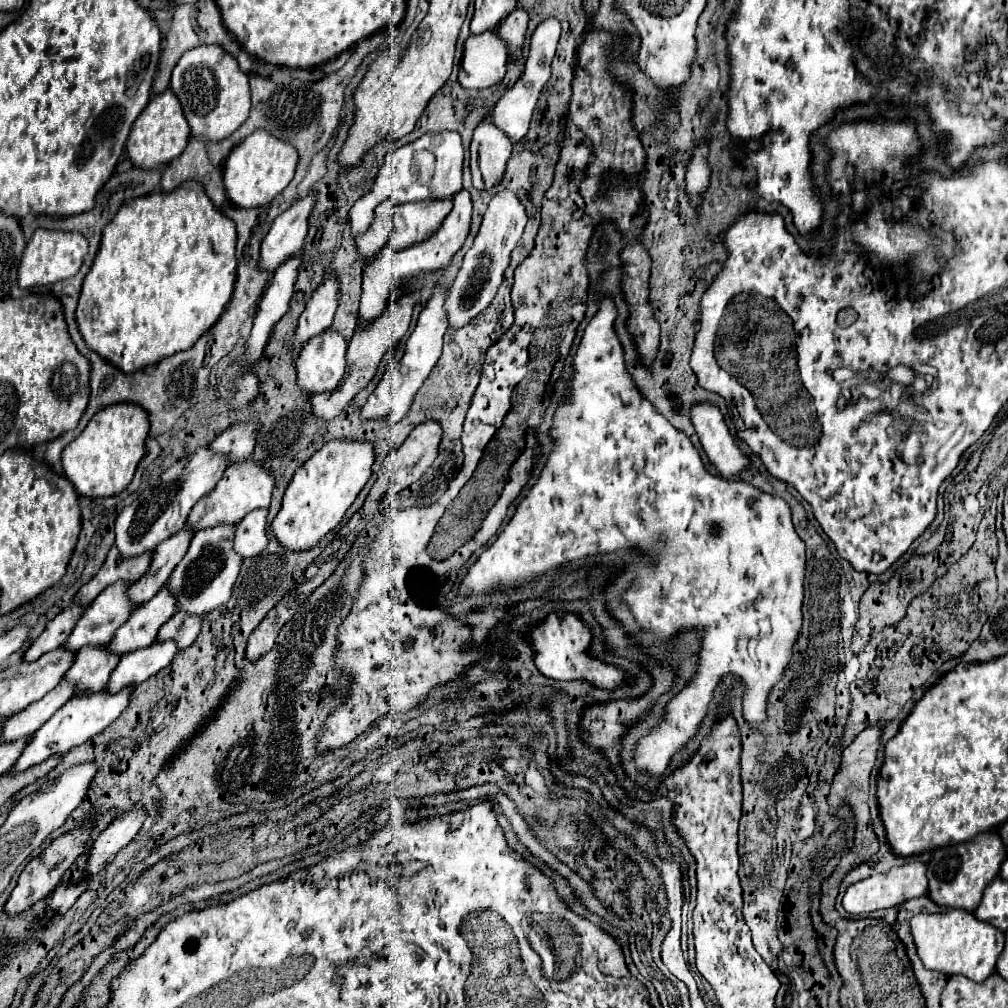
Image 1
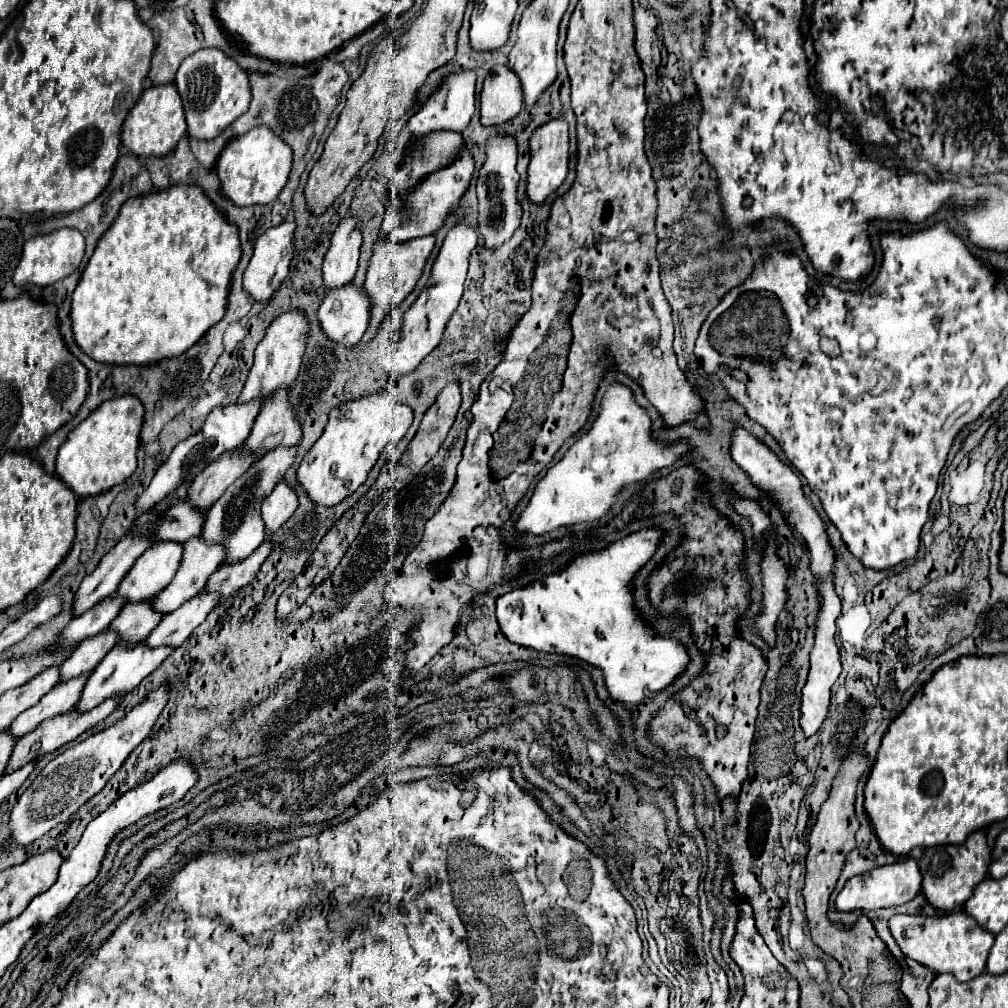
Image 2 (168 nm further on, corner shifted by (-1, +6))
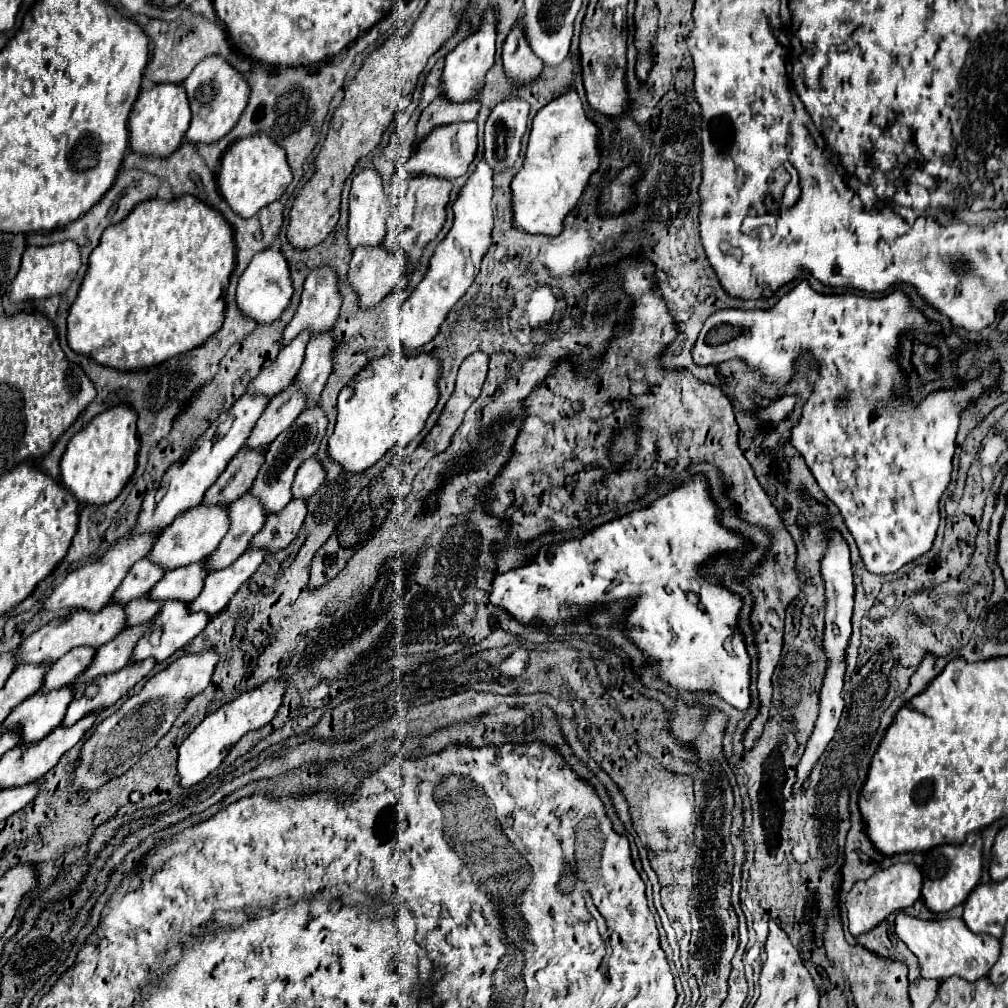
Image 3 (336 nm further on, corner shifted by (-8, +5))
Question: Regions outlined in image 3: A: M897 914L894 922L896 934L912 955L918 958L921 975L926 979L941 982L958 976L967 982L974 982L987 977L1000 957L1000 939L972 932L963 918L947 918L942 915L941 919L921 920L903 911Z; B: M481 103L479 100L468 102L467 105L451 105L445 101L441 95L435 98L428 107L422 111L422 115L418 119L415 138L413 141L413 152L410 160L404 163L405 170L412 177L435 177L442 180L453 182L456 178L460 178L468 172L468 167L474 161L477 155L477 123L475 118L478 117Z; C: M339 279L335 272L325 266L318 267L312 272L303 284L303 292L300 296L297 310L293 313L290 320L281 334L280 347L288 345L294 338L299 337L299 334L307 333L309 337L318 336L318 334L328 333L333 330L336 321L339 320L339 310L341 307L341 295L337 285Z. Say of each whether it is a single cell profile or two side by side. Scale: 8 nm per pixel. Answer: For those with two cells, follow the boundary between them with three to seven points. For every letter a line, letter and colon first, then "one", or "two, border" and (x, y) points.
A: one
B: two, border (474, 121), (440, 125), (413, 149)
C: one

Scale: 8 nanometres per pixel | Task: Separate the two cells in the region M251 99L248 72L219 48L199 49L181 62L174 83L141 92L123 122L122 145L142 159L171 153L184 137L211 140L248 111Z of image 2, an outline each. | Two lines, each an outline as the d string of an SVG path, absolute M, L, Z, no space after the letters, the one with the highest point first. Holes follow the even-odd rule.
M219 48L199 49L186 57L175 77L186 118L186 137L208 141L218 137L247 112L252 99L248 72Z
M174 83L151 86L141 92L139 100L129 111L122 125L121 141L131 155L139 159L161 157L171 153L177 142L186 137L186 118L183 103Z

